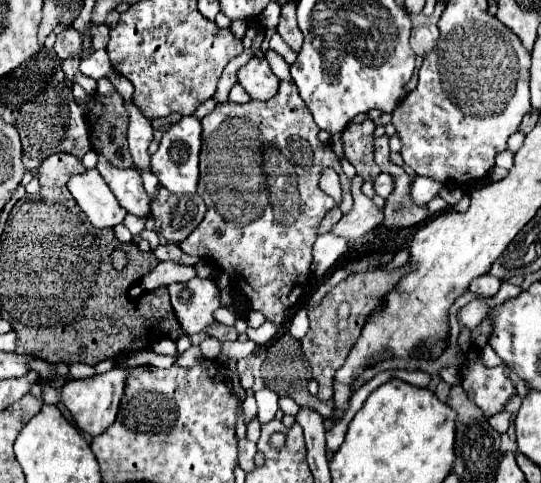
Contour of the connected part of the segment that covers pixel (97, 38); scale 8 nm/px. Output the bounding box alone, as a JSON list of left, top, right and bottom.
[92,25,108,49]

